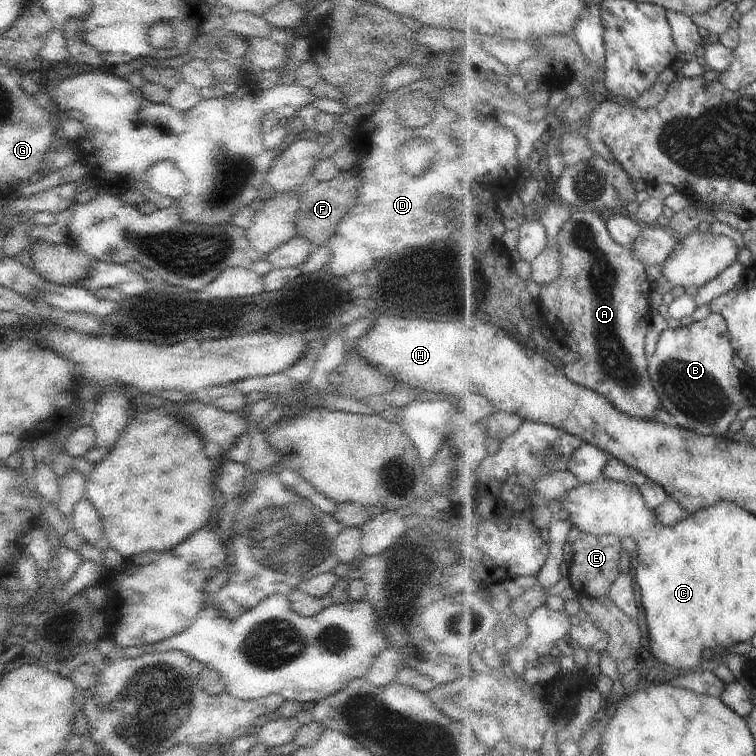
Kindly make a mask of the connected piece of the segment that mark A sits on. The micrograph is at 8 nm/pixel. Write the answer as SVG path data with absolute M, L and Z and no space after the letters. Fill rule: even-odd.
M593 210L574 211L559 236L563 254L562 274L554 282L541 285L537 302L539 306L544 306L554 332L570 345L572 357L563 367L570 380L603 394L610 404L615 404L628 416L658 421L656 412L664 404L650 376L651 360L646 354L646 336L653 317L652 291L656 284L650 281L646 264L634 256L633 247L624 246L612 238L607 219Z

